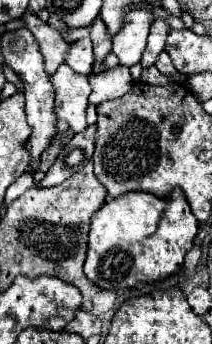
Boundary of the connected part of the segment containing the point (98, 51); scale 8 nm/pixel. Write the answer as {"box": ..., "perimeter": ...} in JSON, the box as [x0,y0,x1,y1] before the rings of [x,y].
{"box":[91,16,111,74],"perimeter":[[[97,16],[97,20],[91,24],[91,40],[93,40],[93,52],[95,52],[95,66],[93,74],[99,72],[97,64],[111,52],[111,34],[107,32],[107,24]]]}

